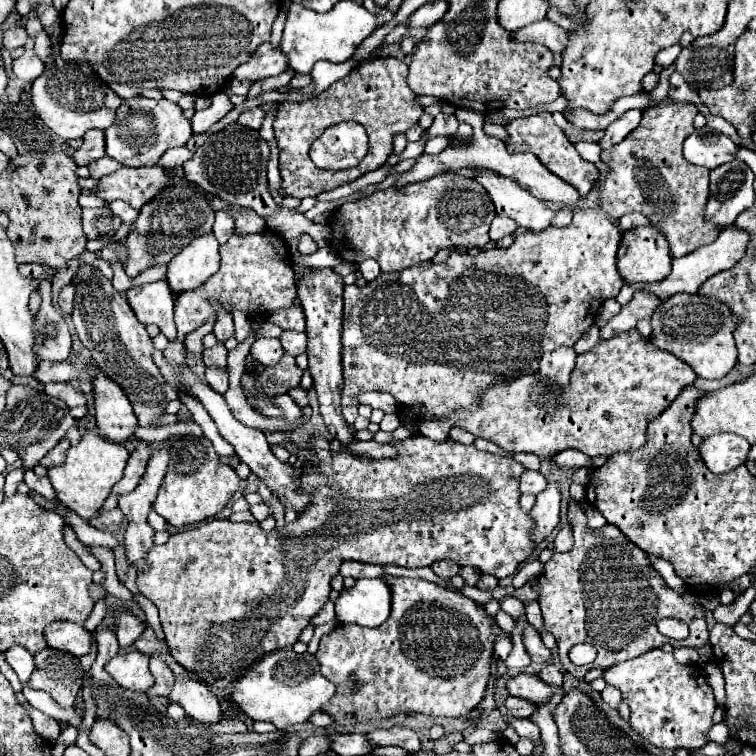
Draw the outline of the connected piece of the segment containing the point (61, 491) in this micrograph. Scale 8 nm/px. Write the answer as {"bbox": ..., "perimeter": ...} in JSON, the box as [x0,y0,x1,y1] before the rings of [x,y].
{"bbox":[48,432,130,520],"perimeter":[[[86,432],[76,446],[68,448],[68,456],[62,466],[48,468],[48,478],[56,490],[58,500],[66,504],[70,510],[74,510],[80,518],[88,520],[94,514],[98,514],[112,486],[122,478],[128,456],[130,452],[122,444],[112,442],[96,432]]]}

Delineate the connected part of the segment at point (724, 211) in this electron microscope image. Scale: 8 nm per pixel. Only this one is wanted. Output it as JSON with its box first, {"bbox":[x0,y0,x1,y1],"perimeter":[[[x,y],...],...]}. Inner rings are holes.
{"bbox":[706,160,754,228],"perimeter":[[[742,160],[726,162],[710,172],[710,200],[706,218],[722,228],[734,224],[736,216],[754,204],[754,174]]]}

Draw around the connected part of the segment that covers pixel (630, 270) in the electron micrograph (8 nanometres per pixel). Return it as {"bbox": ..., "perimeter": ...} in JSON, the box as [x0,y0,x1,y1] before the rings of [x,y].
{"bbox":[618,226,670,282],"perimeter":[[[654,226],[632,228],[622,234],[618,270],[624,282],[660,282],[670,274],[668,242]]]}

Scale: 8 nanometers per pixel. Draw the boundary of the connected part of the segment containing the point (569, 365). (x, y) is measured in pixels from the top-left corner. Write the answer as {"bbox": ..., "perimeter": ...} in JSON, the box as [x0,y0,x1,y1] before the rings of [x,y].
{"bbox":[538,346,576,388],"perimeter":[[[562,346],[562,348],[558,348],[554,352],[546,352],[542,356],[538,376],[542,378],[544,384],[556,384],[556,386],[564,388],[570,382],[570,372],[574,370],[574,364],[576,364],[574,348]]]}

